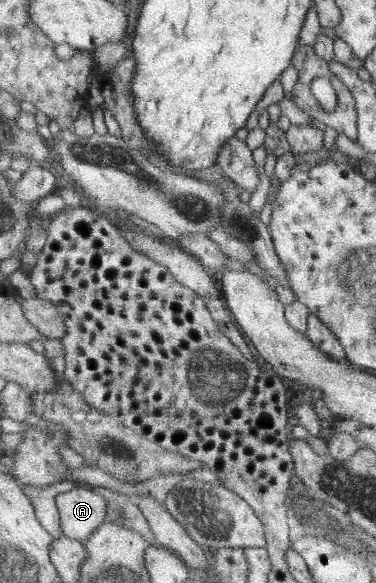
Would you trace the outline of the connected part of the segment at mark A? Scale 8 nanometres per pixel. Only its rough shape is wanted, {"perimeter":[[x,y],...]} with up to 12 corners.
{"perimeter":[[77,484],[57,497],[63,535],[85,542],[106,519],[106,499]]}

